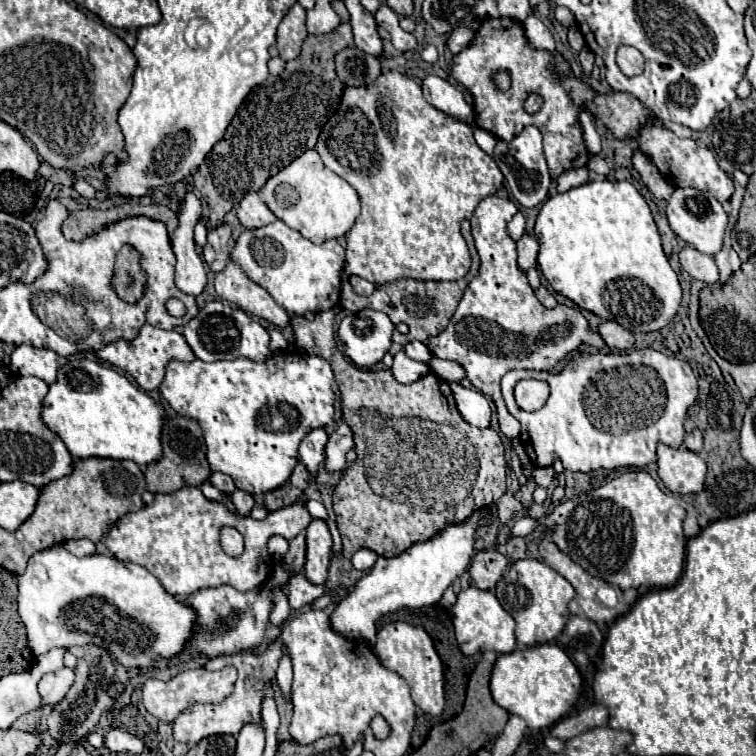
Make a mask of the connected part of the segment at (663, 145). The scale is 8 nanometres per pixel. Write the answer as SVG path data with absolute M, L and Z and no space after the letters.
M647 126L641 130L639 138L639 150L643 154L647 154L655 166L659 168L659 172L663 174L663 178L677 186L677 188L697 188L697 190L707 190L711 192L719 202L727 202L733 194L733 182L727 178L727 174L719 168L715 154L709 148L701 148L697 146L695 140L691 138L679 138L675 136L671 130L663 128L663 126Z

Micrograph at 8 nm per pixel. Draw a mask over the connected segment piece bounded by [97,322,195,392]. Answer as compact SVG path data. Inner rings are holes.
M143 324L141 330L139 330L139 336L131 342L125 342L125 340L117 340L109 346L103 346L99 352L97 352L97 358L101 360L107 360L109 364L125 370L129 376L133 376L137 380L137 384L143 388L143 390L155 390L161 386L163 382L163 376L165 376L165 366L171 362L171 360L185 360L185 362L191 362L195 360L191 348L187 346L185 338L175 332L175 330L163 330L163 328L157 328L157 326L151 326L151 324Z

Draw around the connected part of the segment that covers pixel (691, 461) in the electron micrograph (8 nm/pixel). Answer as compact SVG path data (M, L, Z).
M661 444L657 448L657 458L657 474L667 490L673 494L697 494L703 490L707 464L699 454L683 446L675 450Z

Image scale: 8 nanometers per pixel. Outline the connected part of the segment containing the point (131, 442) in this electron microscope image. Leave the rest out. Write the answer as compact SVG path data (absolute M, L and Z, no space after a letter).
M65 360L59 370L59 380L49 386L49 394L43 400L43 422L65 442L73 458L113 458L113 460L133 460L139 466L157 462L163 456L161 432L165 422L165 410L147 392L133 386L123 374L109 366L93 360Z

